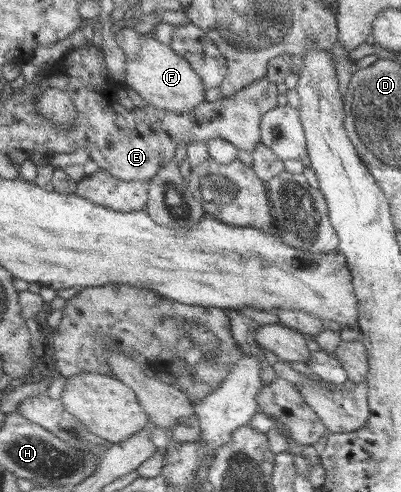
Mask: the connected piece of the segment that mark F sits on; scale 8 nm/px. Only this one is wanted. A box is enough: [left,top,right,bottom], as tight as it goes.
[125,33,209,113]

